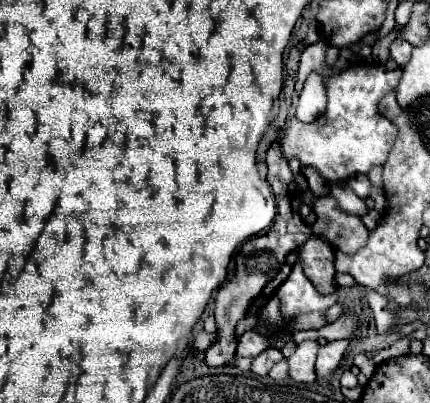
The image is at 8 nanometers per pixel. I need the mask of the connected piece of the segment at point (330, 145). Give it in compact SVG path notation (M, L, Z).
M354 63L332 75L326 83L328 109L314 123L290 121L282 139L282 153L286 159L298 157L302 165L312 165L320 175L332 183L346 181L354 175L368 175L374 165L382 165L396 141L396 125L388 121L380 109L380 99L390 93L400 81L402 69L388 69L386 65Z

